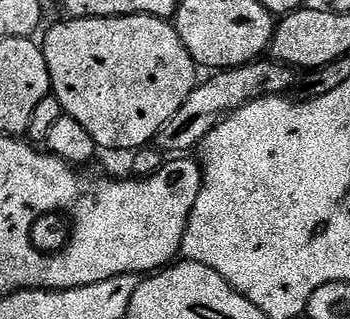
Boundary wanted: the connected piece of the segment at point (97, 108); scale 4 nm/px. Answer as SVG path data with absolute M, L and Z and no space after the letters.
M87 16L86 18L64 18L61 24L56 24L42 39L44 57L46 66L50 70L50 82L52 83L51 95L58 98L58 102L64 108L64 115L74 118L74 122L79 122L87 132L90 138L94 138L97 149L113 148L116 152L128 152L139 150L145 146L151 145L155 141L158 130L182 110L182 102L190 98L190 94L196 88L198 83L198 65L192 56L182 46L182 38L178 38L175 23L168 20L160 20L156 16L115 16L114 18L98 18L97 16Z

